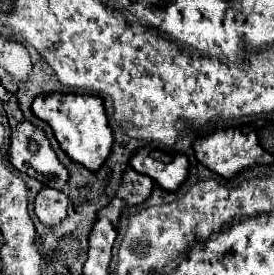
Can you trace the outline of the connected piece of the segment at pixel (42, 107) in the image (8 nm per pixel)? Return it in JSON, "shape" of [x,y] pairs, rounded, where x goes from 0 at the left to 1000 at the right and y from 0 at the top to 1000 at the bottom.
{"shape":[[[274,338],[142,345],[120,367],[120,411],[186,455],[223,542],[252,571],[266,571],[266,585],[318,600],[318,615],[361,615],[361,600],[398,571],[412,484],[391,447],[376,360],[361,345],[274,345]]]}

